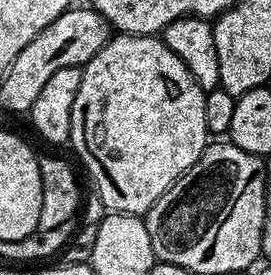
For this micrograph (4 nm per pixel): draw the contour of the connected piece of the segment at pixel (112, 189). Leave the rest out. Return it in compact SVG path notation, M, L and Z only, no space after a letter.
M113 35L104 43L102 50L98 50L98 54L94 54L94 58L90 58L90 62L83 65L83 70L82 86L78 86L78 98L74 98L70 148L80 155L85 170L92 175L96 192L108 212L129 212L131 216L143 217L154 206L154 202L158 202L158 198L162 198L162 194L166 194L166 190L170 190L170 186L174 186L174 182L178 182L178 178L182 178L182 174L186 174L186 170L190 170L190 166L198 162L210 143L210 133L206 126L205 89L200 88L190 70L186 70L182 58L178 58L178 54L174 54L174 50L166 47L163 39L156 36Z

